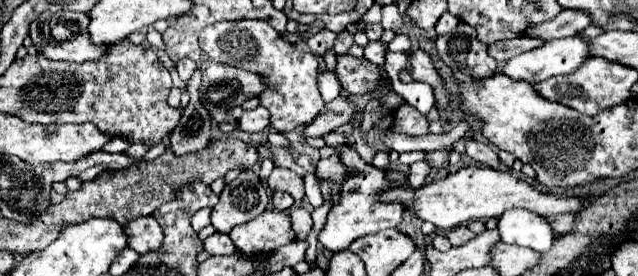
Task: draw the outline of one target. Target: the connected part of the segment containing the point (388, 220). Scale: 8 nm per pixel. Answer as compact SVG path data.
M361 160L357 164L357 174L349 176L343 182L341 202L331 208L327 224L319 234L319 242L327 250L337 252L337 250L345 250L349 246L349 242L353 242L359 236L375 234L375 232L381 232L385 228L391 228L393 224L399 224L401 214L403 214L403 206L397 202L377 200L381 194L385 194L385 190L391 190L391 188L393 188L393 184L387 180L387 170L379 170L379 168Z

